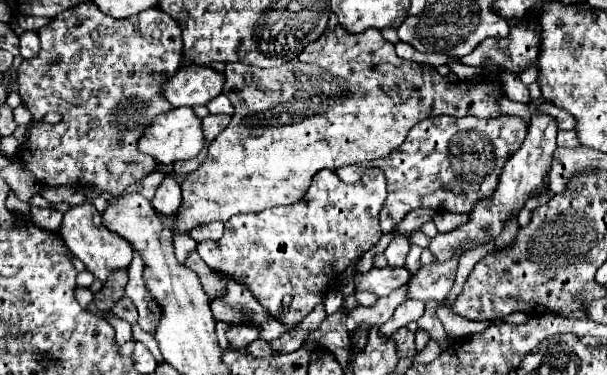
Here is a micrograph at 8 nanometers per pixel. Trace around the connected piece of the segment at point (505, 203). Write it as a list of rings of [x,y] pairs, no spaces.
[[[531,100],[529,108],[533,108],[533,118],[529,122],[529,132],[525,142],[521,144],[521,148],[507,160],[507,164],[503,166],[501,178],[499,178],[499,186],[497,192],[491,198],[485,198],[481,202],[477,202],[477,206],[471,210],[471,220],[467,224],[463,224],[461,228],[447,232],[447,234],[437,234],[431,244],[429,250],[435,254],[437,262],[445,262],[453,256],[453,252],[459,248],[459,244],[463,240],[473,242],[473,240],[489,240],[499,236],[499,232],[503,230],[503,222],[511,216],[511,214],[519,214],[519,210],[523,208],[523,204],[529,200],[529,196],[539,190],[543,186],[543,178],[545,172],[549,170],[551,162],[553,162],[553,152],[557,148],[555,144],[555,136],[559,132],[555,118],[545,116],[543,112],[539,112],[539,106],[543,104],[543,100]]]

